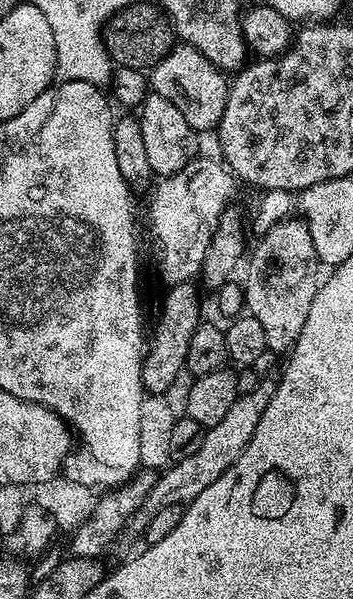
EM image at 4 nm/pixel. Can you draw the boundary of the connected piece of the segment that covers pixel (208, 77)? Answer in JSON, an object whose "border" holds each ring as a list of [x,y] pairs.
{"border":[[[176,43],[169,55],[165,55],[165,59],[161,59],[161,63],[149,71],[150,92],[161,95],[161,99],[169,99],[169,103],[173,103],[173,107],[185,115],[185,123],[197,131],[214,130],[218,126],[225,111],[228,88],[229,81],[224,70],[209,63],[201,51],[182,43]]]}

